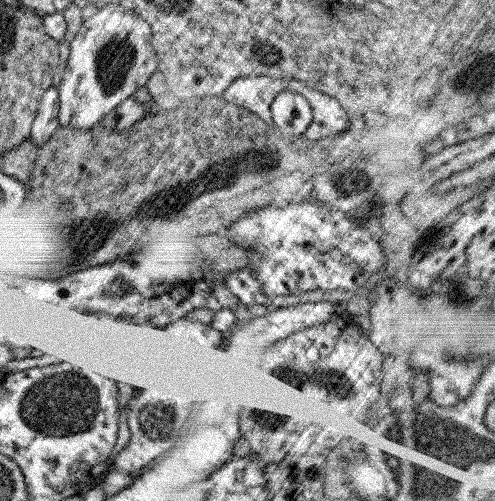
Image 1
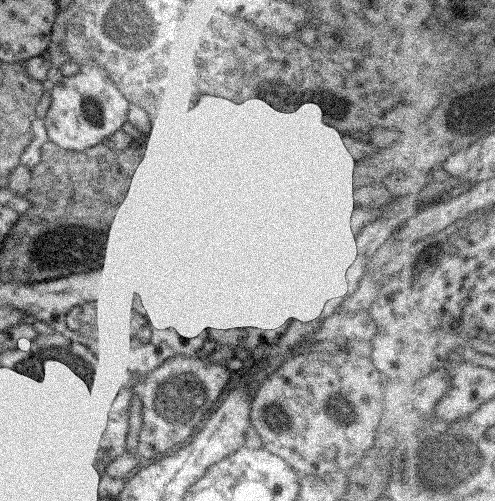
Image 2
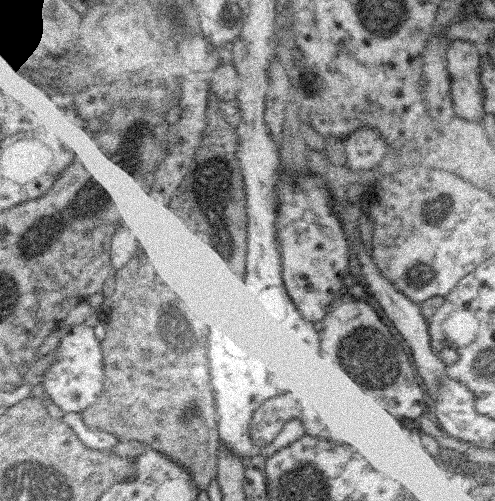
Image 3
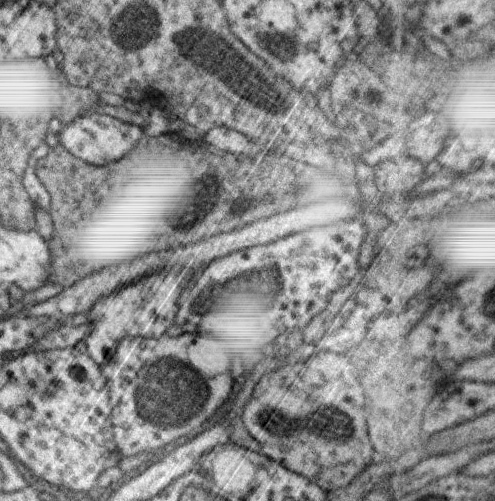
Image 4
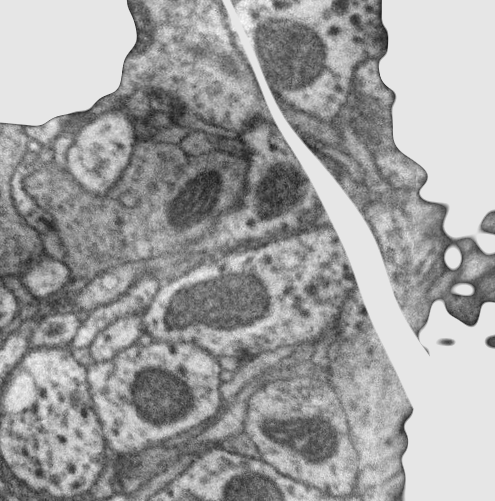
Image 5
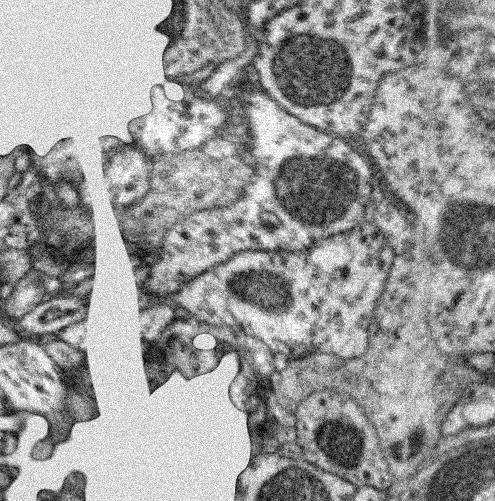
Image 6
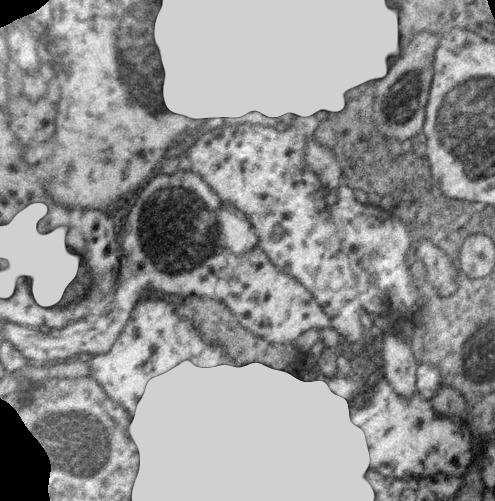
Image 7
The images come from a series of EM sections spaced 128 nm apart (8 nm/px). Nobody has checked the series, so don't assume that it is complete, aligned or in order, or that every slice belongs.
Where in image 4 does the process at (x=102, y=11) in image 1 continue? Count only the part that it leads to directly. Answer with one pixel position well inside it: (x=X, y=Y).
(x=95, y=140)

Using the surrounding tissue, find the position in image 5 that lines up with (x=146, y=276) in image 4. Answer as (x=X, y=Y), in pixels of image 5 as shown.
(x=135, y=281)

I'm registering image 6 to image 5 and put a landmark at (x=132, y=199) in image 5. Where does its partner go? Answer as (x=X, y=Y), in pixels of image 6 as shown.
(x=150, y=188)

